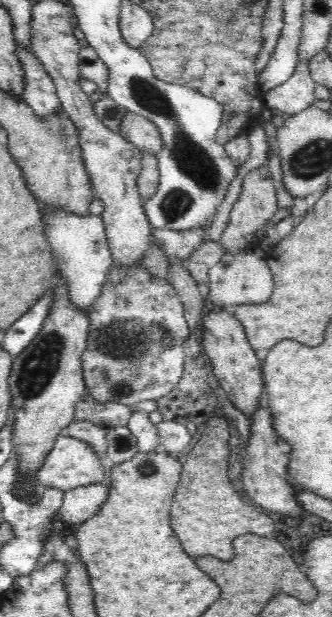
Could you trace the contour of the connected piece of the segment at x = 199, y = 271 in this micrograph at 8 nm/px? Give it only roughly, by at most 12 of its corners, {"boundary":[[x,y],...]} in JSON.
{"boundary":[[205,241],[183,262],[200,293],[210,293],[209,270],[221,260],[219,242]]}

